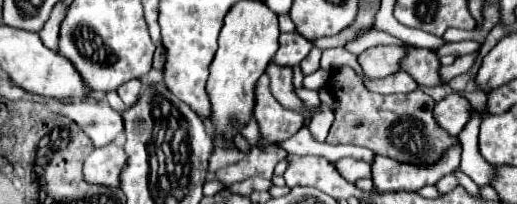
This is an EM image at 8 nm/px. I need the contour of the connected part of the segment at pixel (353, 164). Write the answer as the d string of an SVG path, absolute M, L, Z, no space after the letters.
M342 158L342 160L336 160L334 166L340 172L340 176L346 178L348 182L356 182L358 178L370 178L370 164L364 160Z

